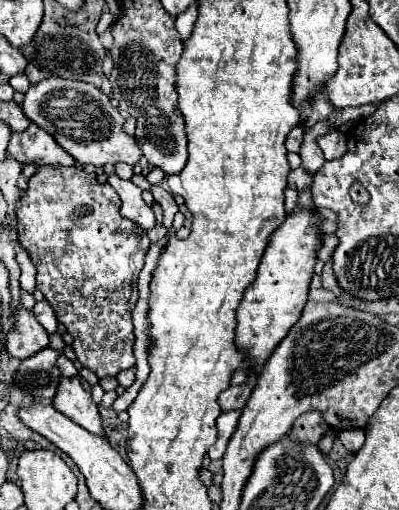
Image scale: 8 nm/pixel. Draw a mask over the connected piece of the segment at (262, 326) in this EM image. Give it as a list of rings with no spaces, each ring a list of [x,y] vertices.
[[[296,206],[290,214],[286,214],[280,228],[272,232],[258,268],[258,276],[238,306],[236,344],[246,352],[246,358],[254,370],[266,362],[266,356],[270,356],[270,352],[278,346],[278,340],[286,336],[286,332],[298,322],[298,316],[302,314],[318,260],[316,252],[322,246],[322,232],[318,228],[322,220],[324,218],[314,208],[308,210],[302,206]]]

